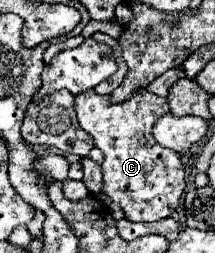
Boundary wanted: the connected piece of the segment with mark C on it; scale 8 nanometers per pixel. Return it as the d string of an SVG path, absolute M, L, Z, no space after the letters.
M140 88L128 100L112 102L110 96L100 96L94 90L90 90L76 96L76 114L78 114L80 126L94 138L94 146L100 148L104 154L102 194L106 194L112 202L116 202L124 210L126 220L156 222L156 220L168 218L178 208L180 196L186 188L186 178L184 178L184 166L180 162L180 156L174 150L162 148L152 136L152 126L156 124L156 120L168 114L166 98L154 96L152 92Z

